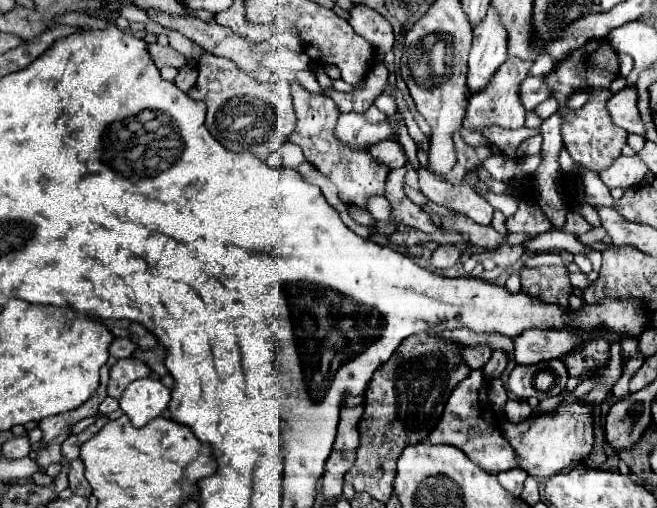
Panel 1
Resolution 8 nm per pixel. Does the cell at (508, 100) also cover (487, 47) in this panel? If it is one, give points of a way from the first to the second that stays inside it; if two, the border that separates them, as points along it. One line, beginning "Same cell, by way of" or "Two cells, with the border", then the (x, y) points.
Two cells, with the border (468, 97), (475, 96), (482, 89), (485, 89), (492, 80), (492, 77), (495, 76), (496, 71), (509, 57)

